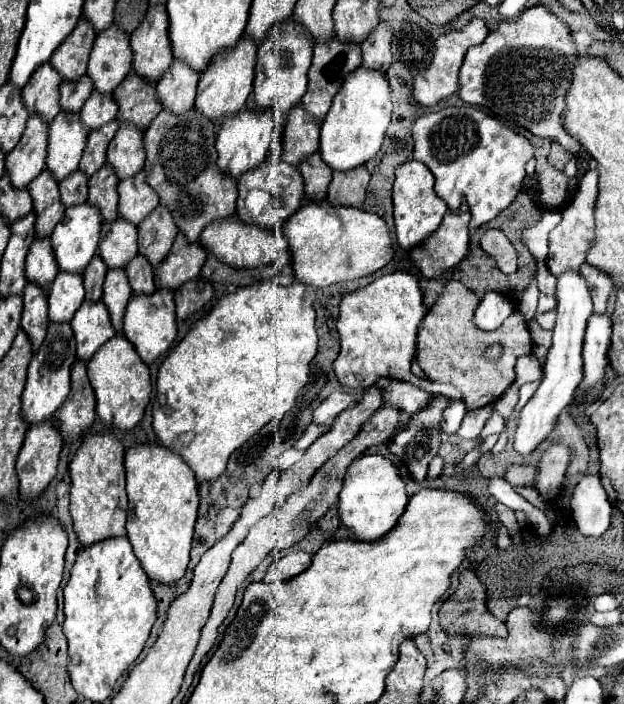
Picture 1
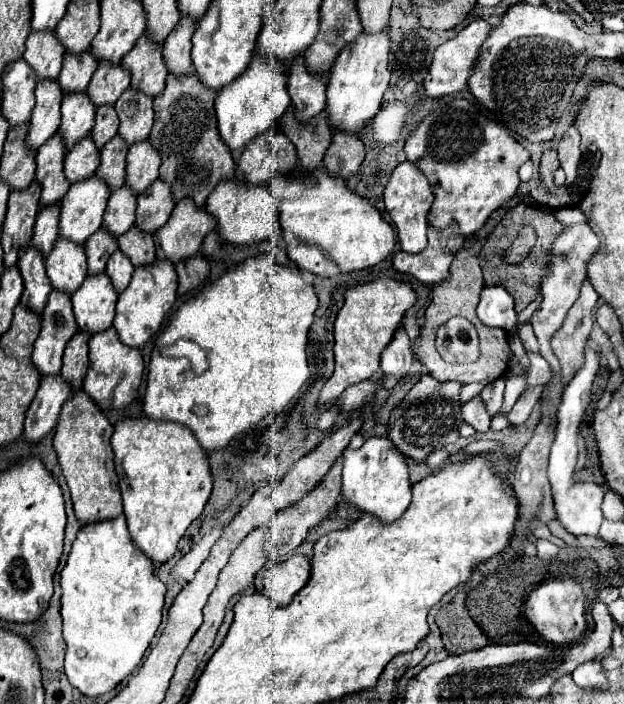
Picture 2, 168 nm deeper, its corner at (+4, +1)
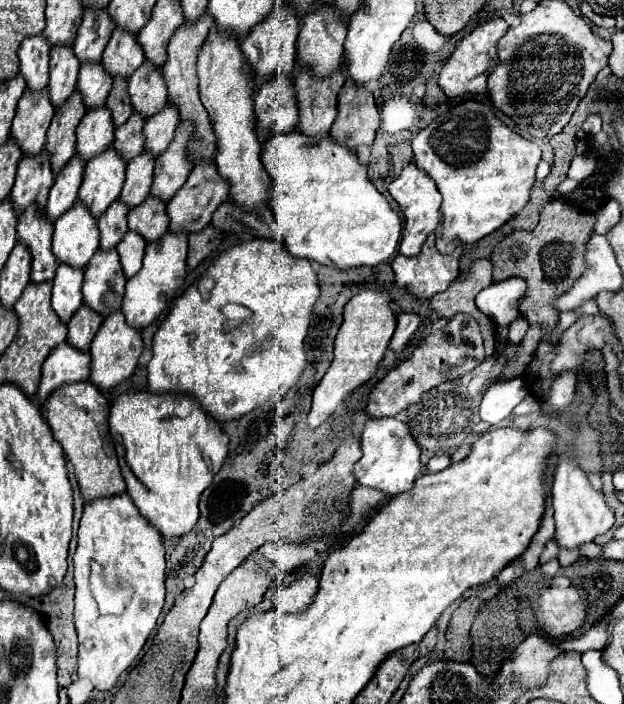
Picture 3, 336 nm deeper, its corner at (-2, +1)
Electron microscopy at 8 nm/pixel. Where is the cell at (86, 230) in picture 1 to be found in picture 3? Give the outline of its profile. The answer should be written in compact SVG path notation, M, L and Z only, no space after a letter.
M113 146L85 164L83 184L79 188L79 202L83 202L93 218L99 218L117 198L123 188L123 174L127 164Z

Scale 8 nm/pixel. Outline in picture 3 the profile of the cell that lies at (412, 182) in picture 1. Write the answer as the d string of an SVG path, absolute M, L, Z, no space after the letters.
M409 162L403 172L389 184L389 194L399 204L403 216L405 216L405 228L403 228L403 240L399 246L399 252L403 256L415 256L421 252L421 246L425 238L437 228L439 224L439 206L441 206L441 194L437 186L431 182L431 178L415 166L415 162Z

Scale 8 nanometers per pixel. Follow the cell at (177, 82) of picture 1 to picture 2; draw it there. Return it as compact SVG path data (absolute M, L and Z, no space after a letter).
M179 18L177 26L173 28L173 34L165 40L163 56L167 60L167 68L171 74L189 74L193 72L191 64L191 36L195 32L197 24L191 18Z

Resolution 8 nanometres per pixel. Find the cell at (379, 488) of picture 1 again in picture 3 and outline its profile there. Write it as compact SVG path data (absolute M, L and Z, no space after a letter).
M371 418L365 424L361 434L361 450L363 456L353 466L353 476L361 486L381 490L389 496L397 496L401 492L409 492L415 480L419 478L419 446L411 438L407 424L397 418Z

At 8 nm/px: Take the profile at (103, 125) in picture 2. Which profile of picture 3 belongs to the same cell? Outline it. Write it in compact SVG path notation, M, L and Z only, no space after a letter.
M113 82L113 88L107 96L107 108L111 112L113 124L123 126L131 116L131 102L127 94L127 82Z

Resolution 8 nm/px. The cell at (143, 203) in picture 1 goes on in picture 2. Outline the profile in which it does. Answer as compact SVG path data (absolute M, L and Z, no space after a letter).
M135 142L129 146L127 154L127 178L125 182L135 190L135 194L141 194L147 190L153 182L153 178L159 178L159 166L161 166L161 156L153 146L147 142Z

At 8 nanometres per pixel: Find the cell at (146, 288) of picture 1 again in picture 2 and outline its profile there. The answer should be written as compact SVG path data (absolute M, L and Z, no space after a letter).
M133 226L133 230L127 230L125 234L121 234L121 238L117 238L117 242L119 242L119 250L131 258L133 266L151 264L155 260L153 234L145 234L143 230L137 230L137 226Z

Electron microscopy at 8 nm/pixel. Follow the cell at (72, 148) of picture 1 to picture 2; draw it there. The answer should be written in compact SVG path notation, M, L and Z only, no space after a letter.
M87 92L85 94L65 94L61 104L61 126L59 132L65 140L65 146L71 148L75 142L79 142L83 136L87 136L95 122L95 106L89 102Z

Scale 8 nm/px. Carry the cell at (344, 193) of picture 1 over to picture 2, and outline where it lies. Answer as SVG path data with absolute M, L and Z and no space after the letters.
M333 134L329 150L323 158L323 166L335 176L349 178L357 174L363 158L365 150L359 136L353 138L353 134Z

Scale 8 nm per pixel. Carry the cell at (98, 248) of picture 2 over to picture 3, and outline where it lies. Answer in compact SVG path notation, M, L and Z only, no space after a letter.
M113 202L103 218L97 220L99 234L101 234L101 250L113 250L127 232L127 206L123 202Z

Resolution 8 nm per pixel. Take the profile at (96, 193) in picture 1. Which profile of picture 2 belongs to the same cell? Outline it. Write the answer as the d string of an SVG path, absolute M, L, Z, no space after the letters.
M119 134L113 136L113 140L105 144L105 148L101 148L101 164L95 174L103 178L111 190L117 190L125 182L127 150L129 146L125 146L125 140Z

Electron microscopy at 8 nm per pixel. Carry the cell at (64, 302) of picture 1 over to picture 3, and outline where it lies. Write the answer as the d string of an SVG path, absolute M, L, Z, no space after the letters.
M75 202L75 206L55 222L53 254L59 264L85 268L95 250L99 250L97 222L91 222L91 218L87 218L87 210Z

